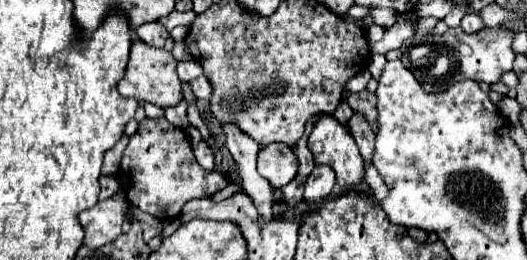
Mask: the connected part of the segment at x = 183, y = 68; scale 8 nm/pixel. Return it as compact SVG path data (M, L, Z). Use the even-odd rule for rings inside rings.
M186 61L178 63L178 77L182 81L192 81L192 79L196 79L200 75L202 75L202 69L200 69L198 63L190 63L190 61L188 63Z

